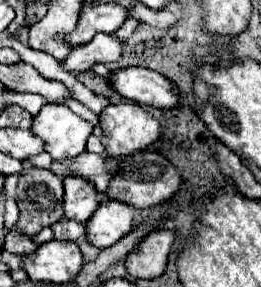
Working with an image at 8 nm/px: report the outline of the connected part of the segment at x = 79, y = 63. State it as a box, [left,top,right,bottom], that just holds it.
[59,34,123,74]

